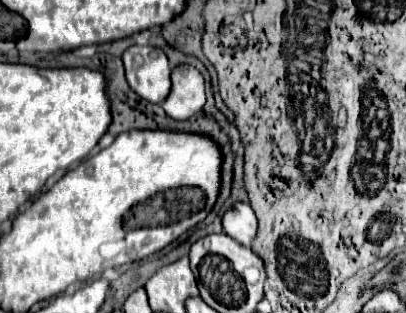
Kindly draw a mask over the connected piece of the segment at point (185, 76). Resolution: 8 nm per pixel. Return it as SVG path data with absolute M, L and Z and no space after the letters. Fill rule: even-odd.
M177 66L171 74L173 88L161 104L173 120L187 120L205 106L205 82L193 66Z

